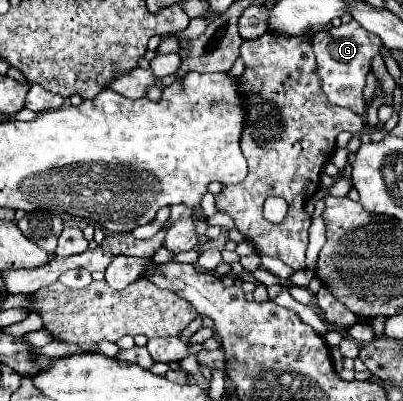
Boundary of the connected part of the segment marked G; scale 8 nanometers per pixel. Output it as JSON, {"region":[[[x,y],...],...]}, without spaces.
{"region":[[[350,20],[348,24],[342,24],[338,28],[330,28],[324,32],[314,32],[312,36],[312,48],[316,54],[318,64],[318,78],[322,82],[322,90],[328,96],[328,100],[336,106],[350,108],[356,114],[366,112],[366,100],[364,100],[364,84],[366,76],[370,72],[372,58],[380,52],[382,40],[376,34],[366,32],[358,22]]]}

